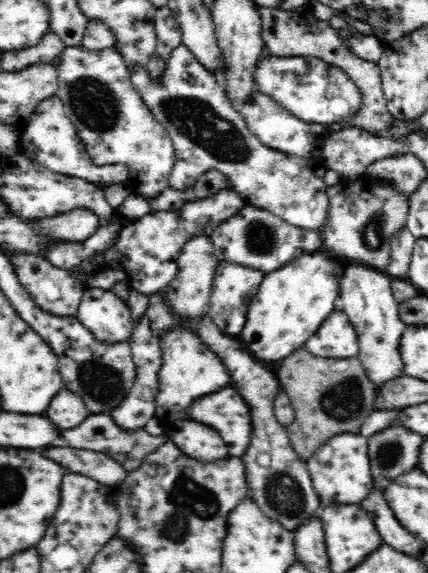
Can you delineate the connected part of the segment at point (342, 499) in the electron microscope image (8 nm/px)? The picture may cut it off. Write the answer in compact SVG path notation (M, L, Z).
M360 432L332 436L315 451L307 465L321 507L361 504L372 491L373 475L370 471L368 440Z

